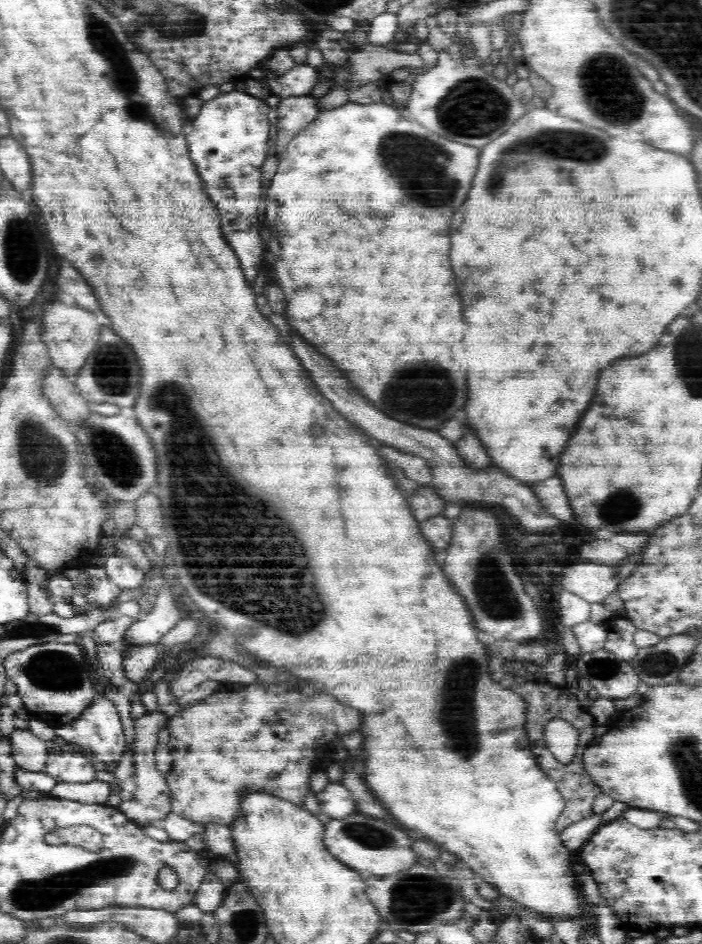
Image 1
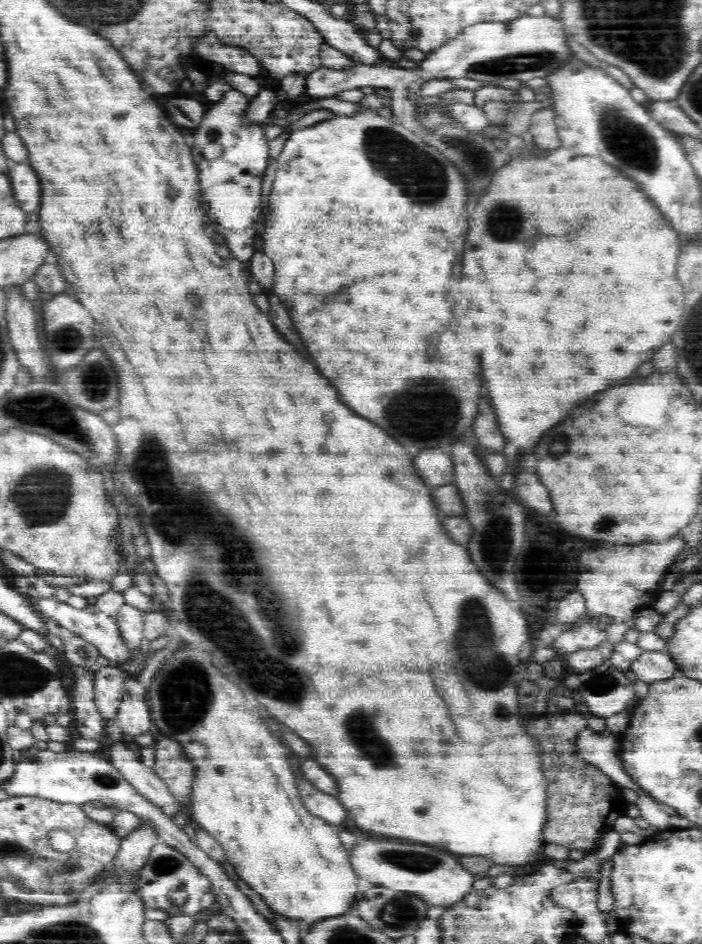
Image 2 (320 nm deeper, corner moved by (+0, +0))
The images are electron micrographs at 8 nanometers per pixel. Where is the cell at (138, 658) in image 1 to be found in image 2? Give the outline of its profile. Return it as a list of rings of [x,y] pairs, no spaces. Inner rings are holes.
[[[110,591],[105,592],[93,604],[85,608],[73,608],[68,603],[58,601],[54,597],[33,599],[31,604],[37,612],[49,616],[56,624],[66,627],[70,632],[81,636],[86,642],[95,646],[102,656],[113,662],[122,662],[128,659],[136,659],[137,653],[125,643],[121,630],[118,630],[117,618],[119,610],[124,606],[123,593]]]

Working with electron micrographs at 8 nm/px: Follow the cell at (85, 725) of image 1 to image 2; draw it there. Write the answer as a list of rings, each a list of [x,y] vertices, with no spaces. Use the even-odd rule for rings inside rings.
[[[109,664],[95,671],[93,691],[95,704],[104,721],[117,717],[124,696],[124,681],[129,677],[118,666]]]

